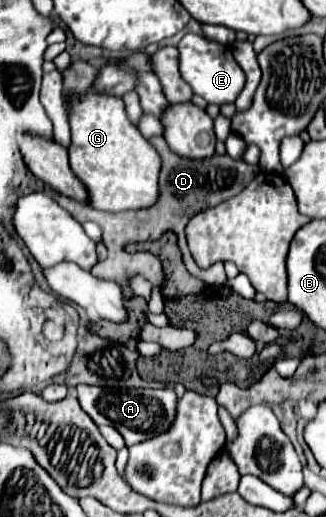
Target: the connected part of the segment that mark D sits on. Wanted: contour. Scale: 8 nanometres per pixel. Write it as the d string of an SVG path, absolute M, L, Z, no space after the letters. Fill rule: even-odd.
M151 137L149 139L151 145L157 149L157 153L163 159L163 167L161 167L161 201L153 207L153 209L139 209L137 213L105 213L105 211L97 211L89 205L77 205L77 201L69 201L67 197L61 197L57 193L53 193L49 187L47 191L59 201L59 205L63 205L79 223L85 221L95 221L97 225L101 225L103 229L103 241L107 248L107 259L102 263L98 263L92 268L92 273L101 279L113 279L121 285L125 299L133 297L133 291L129 287L131 277L135 275L143 275L149 283L151 283L151 297L149 297L149 311L151 313L163 313L163 287L165 287L165 273L163 273L163 265L155 255L131 255L125 251L127 243L145 243L145 241L155 241L157 237L161 237L161 233L165 233L167 229L173 229L179 237L179 247L183 253L183 261L187 271L203 281L211 281L213 285L221 285L219 281L225 281L225 271L223 271L223 263L215 263L211 269L201 269L189 247L187 247L187 239L185 239L185 227L187 221L205 211L211 209L231 197L235 197L237 193L243 191L243 187L247 187L253 179L255 179L255 165L249 165L245 161L237 161L231 159L229 155L213 155L209 161L185 161L181 157L177 157L175 153L171 153L171 149L167 147L163 137Z

